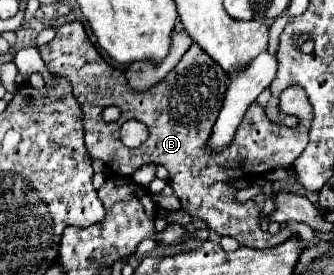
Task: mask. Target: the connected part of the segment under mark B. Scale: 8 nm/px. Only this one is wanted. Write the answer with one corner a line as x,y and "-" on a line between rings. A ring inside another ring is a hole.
67,22
59,26
55,38
39,46
39,54
51,74
61,74
71,82
75,98
83,110
87,154
91,158
103,160
113,174
131,176
137,168
149,162
165,166
169,170
175,196
181,202
181,210
193,218
203,220
219,236
233,236
241,246
273,248
293,236
293,232
287,228
277,234
265,232
259,220
259,206
255,202
237,202
237,188
231,184
231,180
253,180
255,170
269,172
279,166
289,168
303,152
307,146
307,128
311,122
311,106
307,104
303,88
291,88
291,92
295,92
295,106
307,106
307,112
293,112
301,116
295,128
271,122
265,110
253,102
247,108
233,136
233,142
225,150
209,152
207,144
225,98
229,76
197,44
193,44
183,54
179,64
147,92
131,92
125,82
113,84
113,66
109,66
99,56
95,46
85,36
81,22
-
105,106
117,106
121,110
121,118
109,124
97,118
97,108
-
125,120
139,120
149,128
149,138
139,148
131,150
121,144
119,128

